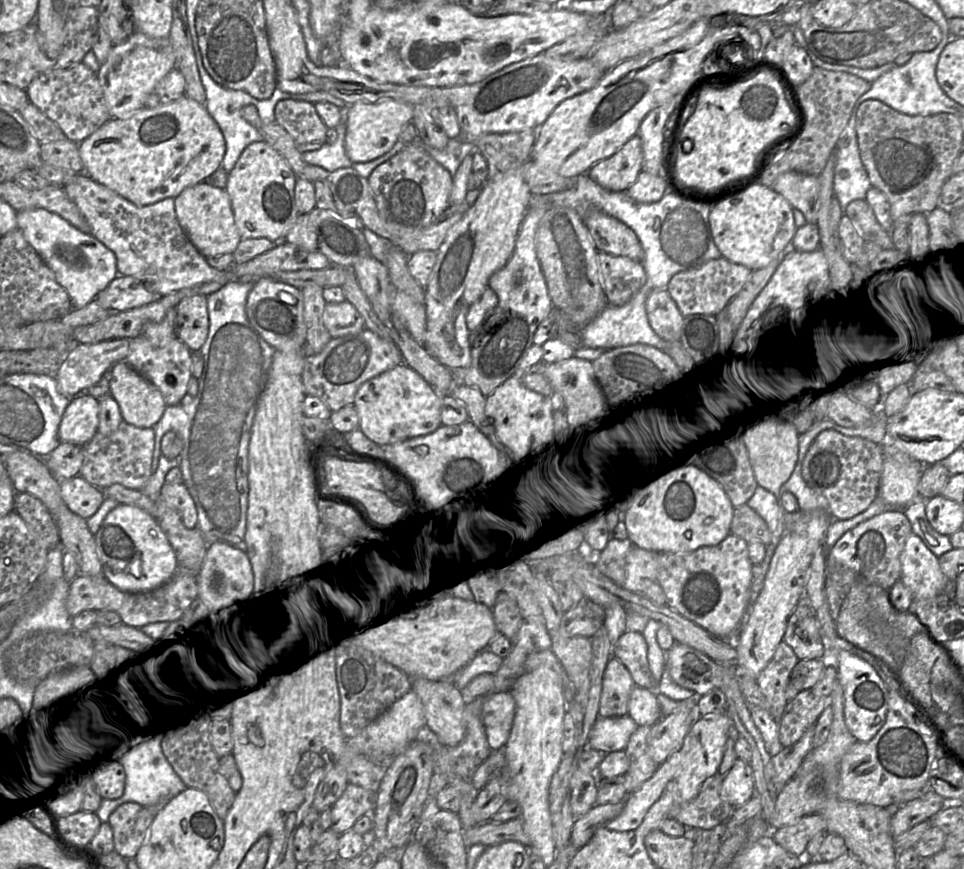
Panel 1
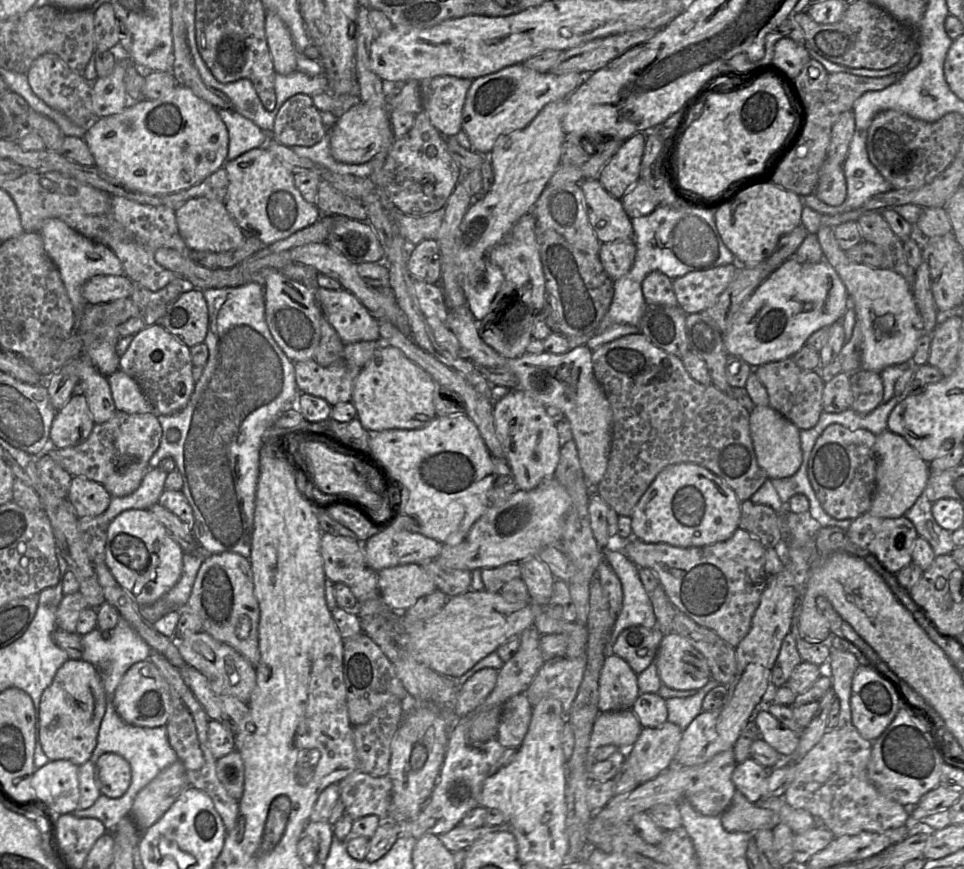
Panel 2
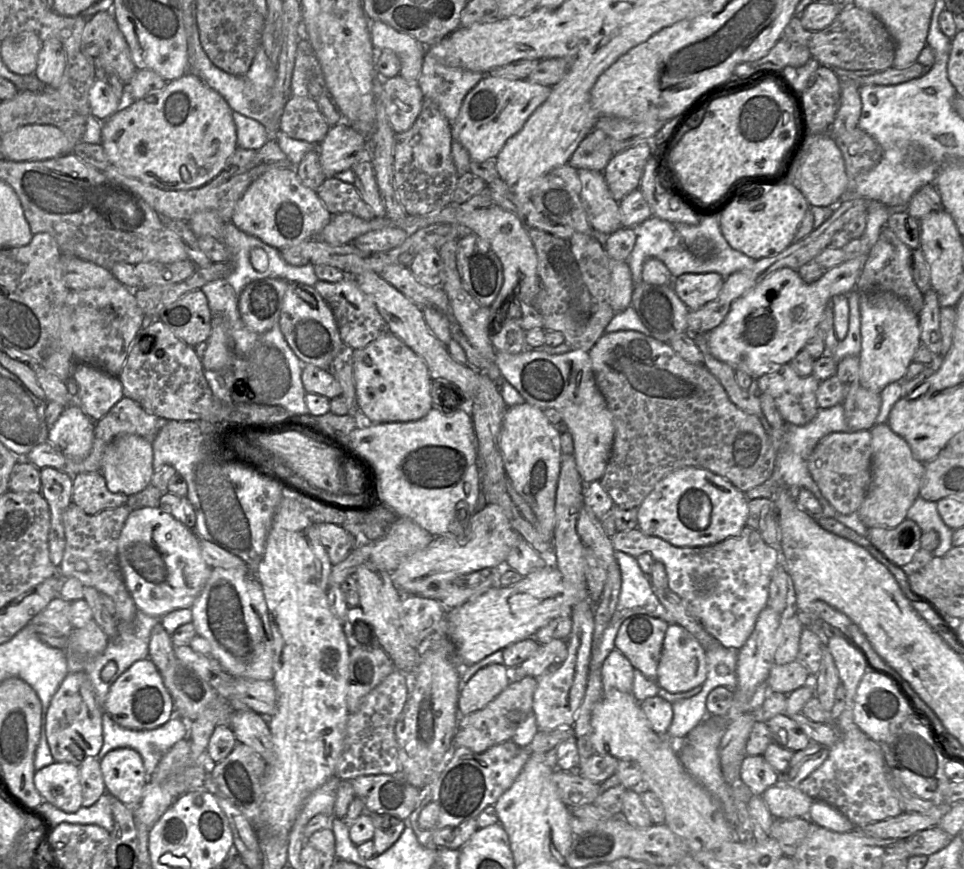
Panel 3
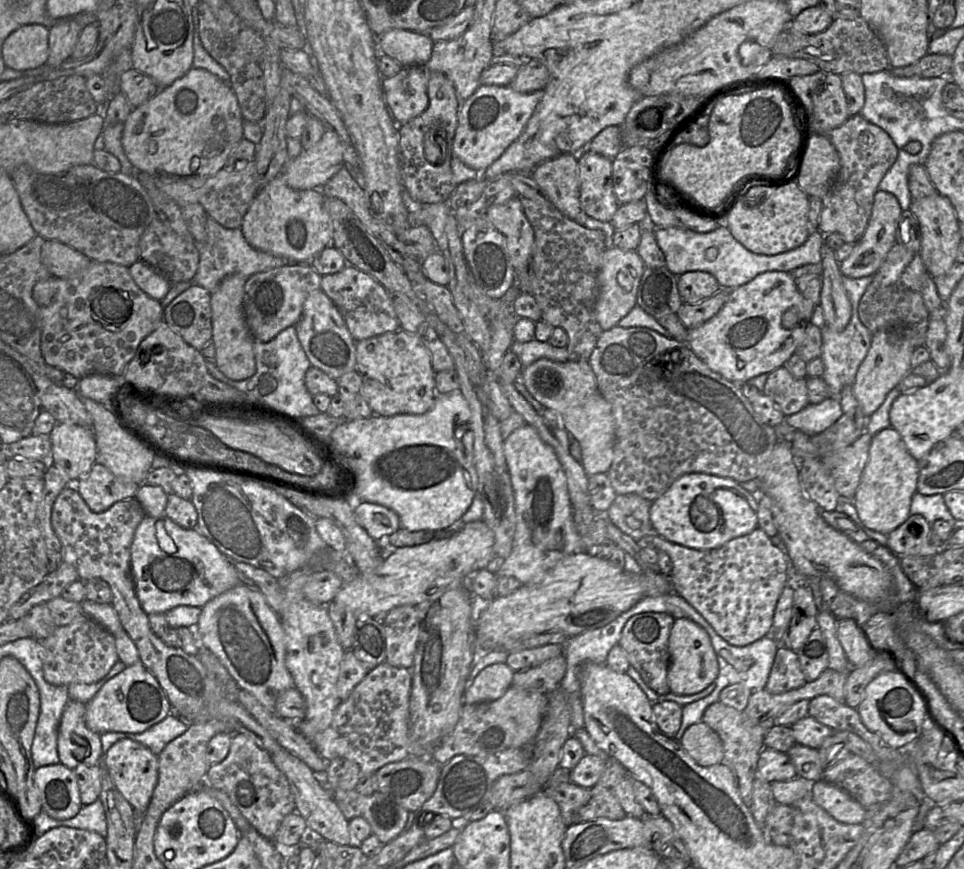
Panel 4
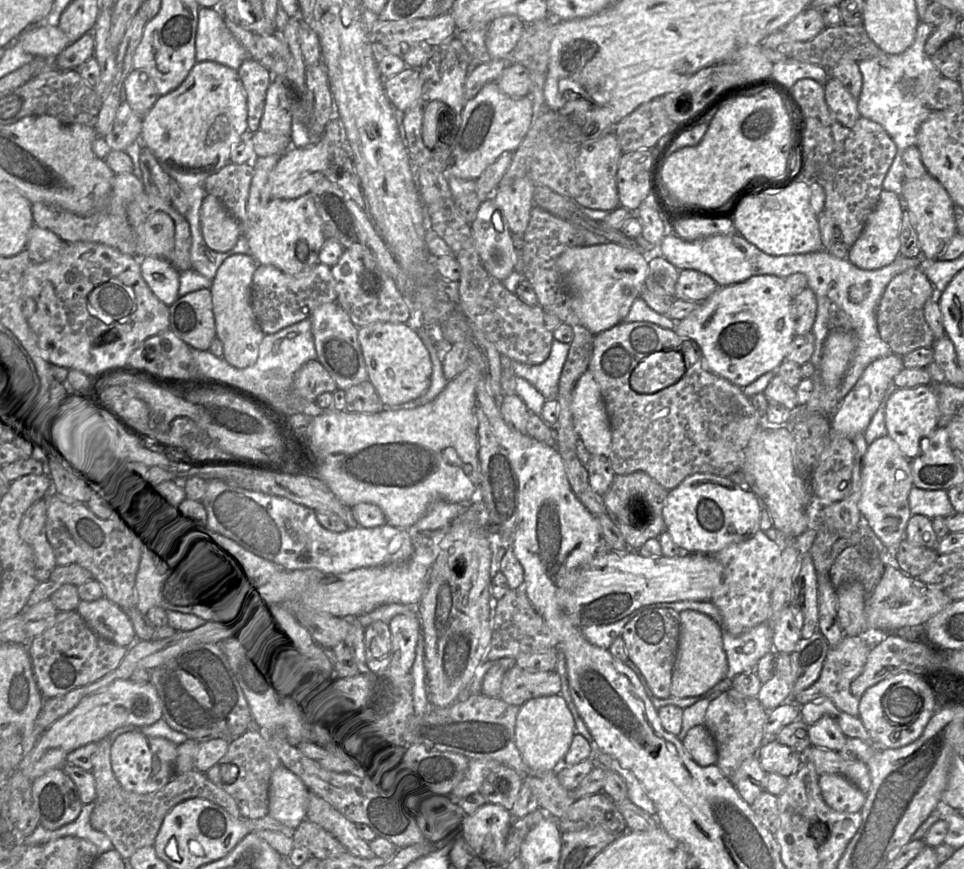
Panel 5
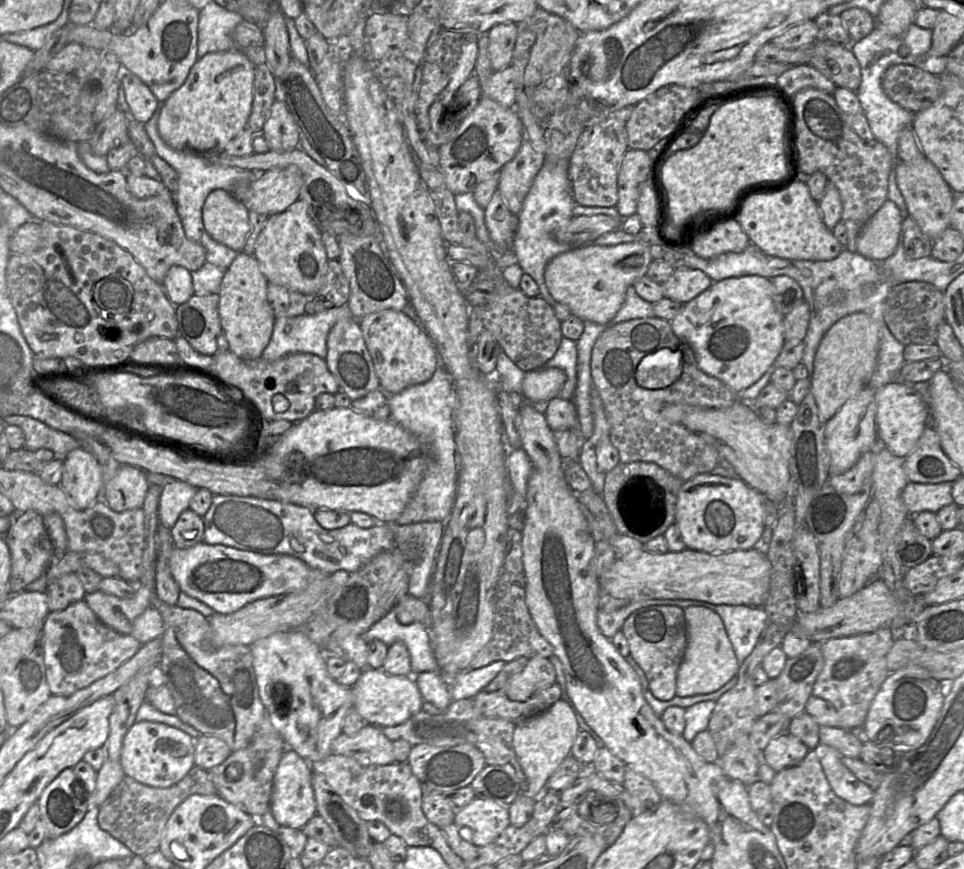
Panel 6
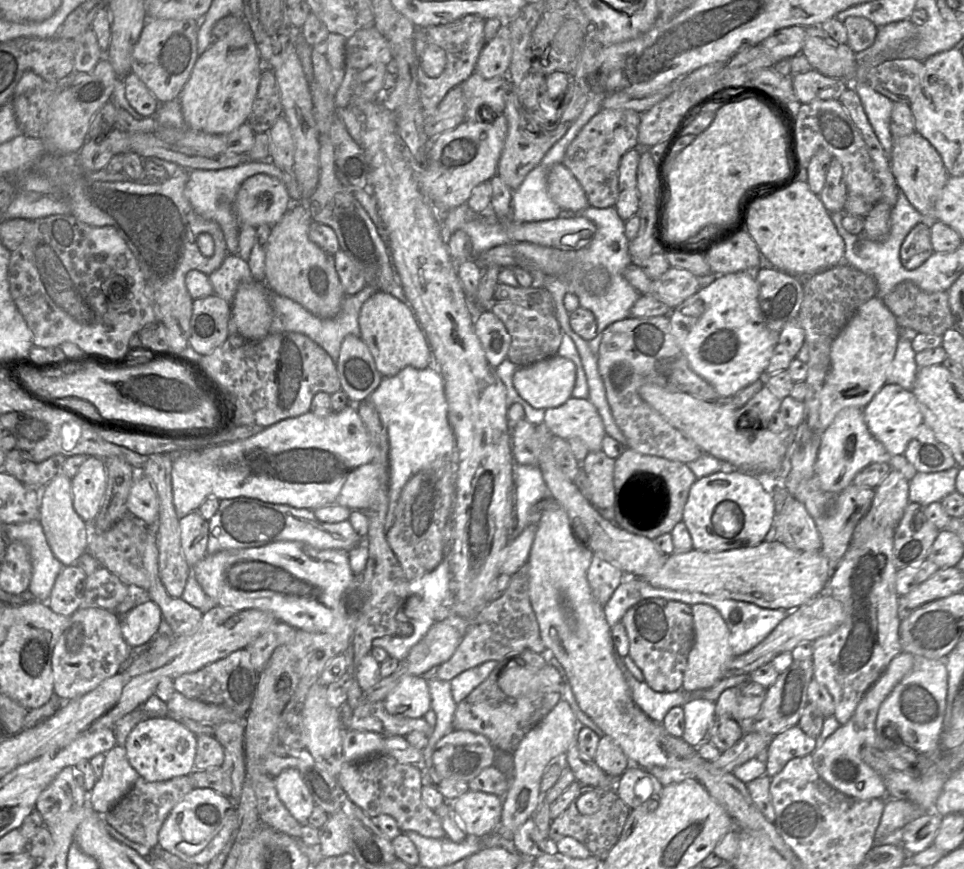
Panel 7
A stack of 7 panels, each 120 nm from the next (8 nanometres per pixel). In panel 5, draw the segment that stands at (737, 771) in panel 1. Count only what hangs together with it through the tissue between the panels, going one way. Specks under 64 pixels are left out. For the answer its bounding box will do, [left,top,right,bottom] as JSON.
[757,738,803,777]

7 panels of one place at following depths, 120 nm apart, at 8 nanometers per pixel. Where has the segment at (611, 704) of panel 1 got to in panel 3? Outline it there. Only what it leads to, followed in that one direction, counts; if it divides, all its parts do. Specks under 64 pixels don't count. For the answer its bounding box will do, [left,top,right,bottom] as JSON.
[601,649,634,693]

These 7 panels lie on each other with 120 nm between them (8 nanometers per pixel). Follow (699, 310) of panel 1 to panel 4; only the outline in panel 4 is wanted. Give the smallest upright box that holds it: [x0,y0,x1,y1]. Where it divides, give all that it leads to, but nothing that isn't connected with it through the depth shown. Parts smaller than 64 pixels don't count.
[678,271,721,304]

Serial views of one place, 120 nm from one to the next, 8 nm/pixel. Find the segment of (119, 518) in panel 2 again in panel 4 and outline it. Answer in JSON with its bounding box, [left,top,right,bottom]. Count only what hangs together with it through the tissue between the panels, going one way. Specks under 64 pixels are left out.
[131,515,243,613]

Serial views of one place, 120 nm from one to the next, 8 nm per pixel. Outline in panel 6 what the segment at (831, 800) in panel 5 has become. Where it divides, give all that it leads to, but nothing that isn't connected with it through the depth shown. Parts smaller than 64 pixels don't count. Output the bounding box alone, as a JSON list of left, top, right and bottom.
[816,744,874,805]

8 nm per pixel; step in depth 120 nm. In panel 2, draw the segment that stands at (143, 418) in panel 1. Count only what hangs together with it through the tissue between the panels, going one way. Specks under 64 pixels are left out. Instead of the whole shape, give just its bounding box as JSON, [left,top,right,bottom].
[107,369,154,414]

